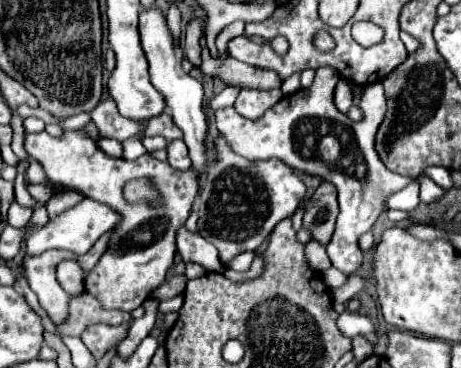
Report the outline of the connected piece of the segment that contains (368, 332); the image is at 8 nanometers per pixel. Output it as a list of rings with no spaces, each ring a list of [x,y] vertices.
[[[343,311],[337,319],[337,327],[343,331],[343,335],[347,337],[355,337],[355,335],[365,335],[369,339],[369,343],[373,345],[377,341],[377,335],[375,335],[375,327],[373,323],[369,321],[369,317],[361,315],[361,313],[353,313],[353,311]]]

